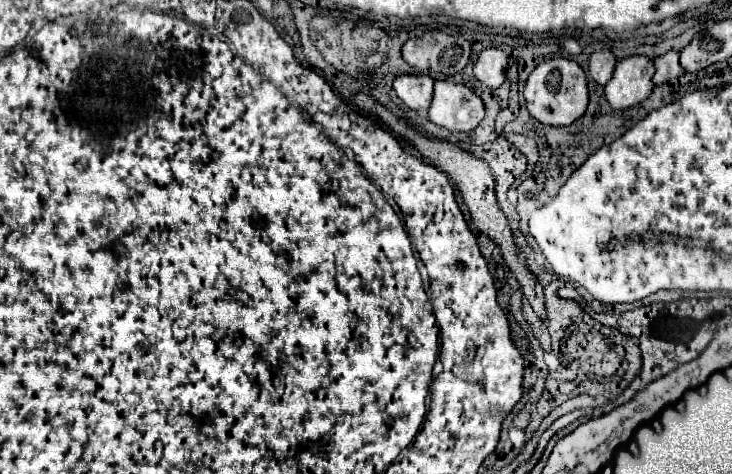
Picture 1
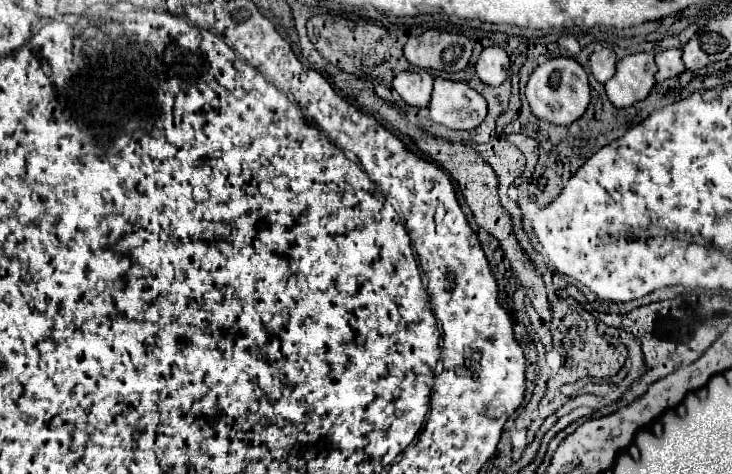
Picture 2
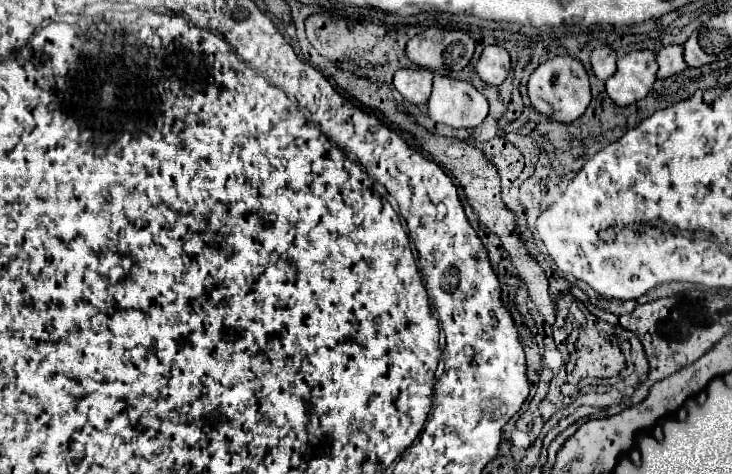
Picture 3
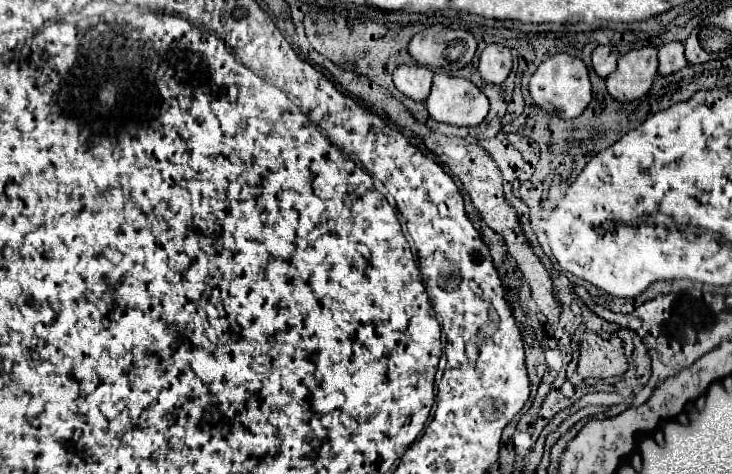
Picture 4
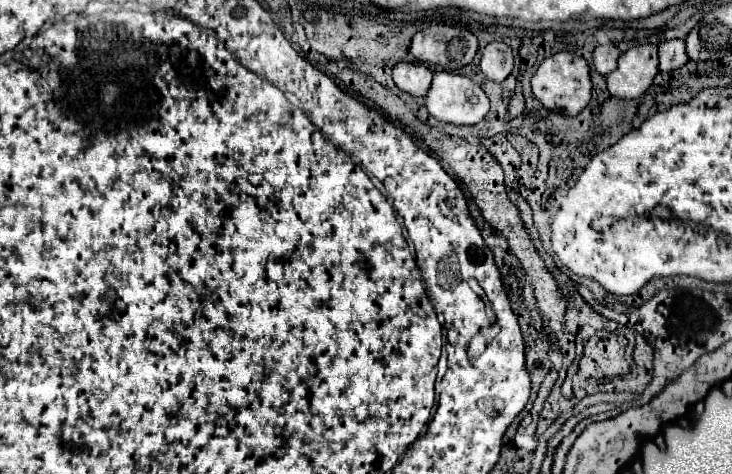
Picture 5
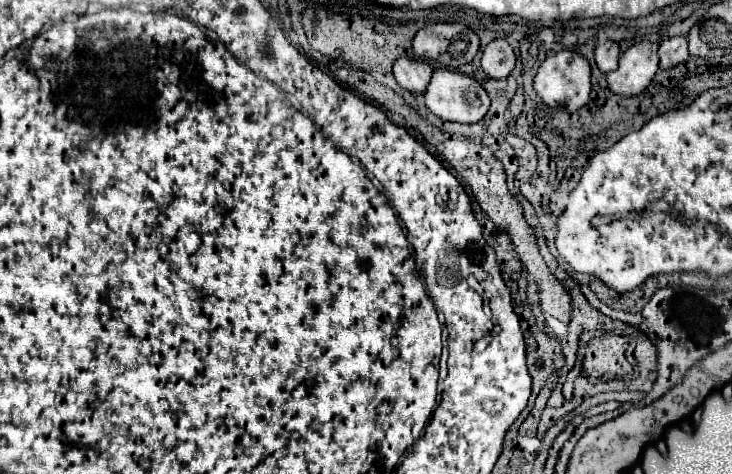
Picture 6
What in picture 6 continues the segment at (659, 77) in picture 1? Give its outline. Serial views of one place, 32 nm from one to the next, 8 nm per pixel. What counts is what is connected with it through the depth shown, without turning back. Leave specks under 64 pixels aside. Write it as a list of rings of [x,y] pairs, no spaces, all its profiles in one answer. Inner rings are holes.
[[[674,36],[660,42],[658,48],[660,66],[670,68],[672,64],[680,64],[680,60],[686,60],[688,54],[688,36]]]

